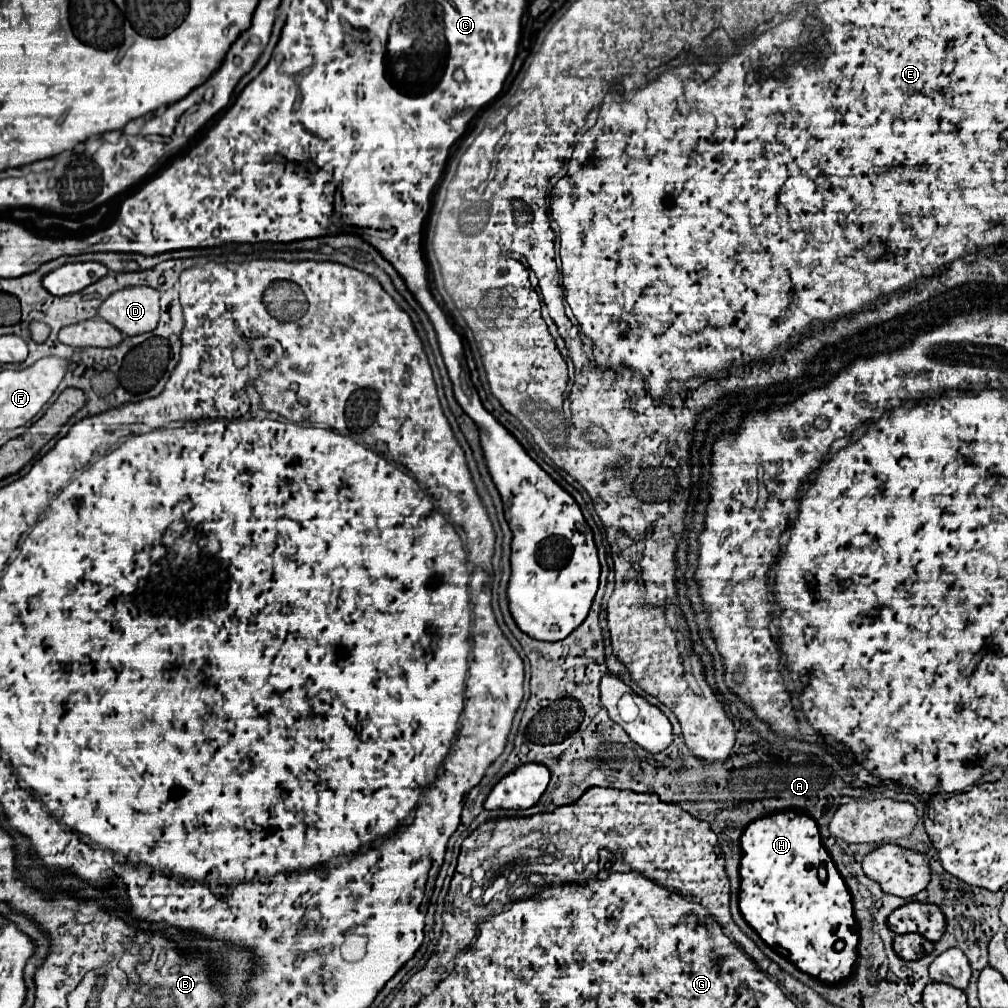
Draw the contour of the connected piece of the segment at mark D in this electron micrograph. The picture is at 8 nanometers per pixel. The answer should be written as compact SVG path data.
M147 286L119 290L101 304L99 318L119 328L123 336L151 332L159 322L159 292Z

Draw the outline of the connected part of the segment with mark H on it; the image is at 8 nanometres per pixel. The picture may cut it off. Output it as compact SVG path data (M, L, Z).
M793 810L765 816L745 828L741 848L745 854L741 858L739 908L749 926L767 946L781 950L791 962L795 962L801 972L821 980L823 984L839 984L839 980L847 980L847 976L855 972L857 964L859 926L853 916L851 892L845 888L829 852L823 848L815 820Z

